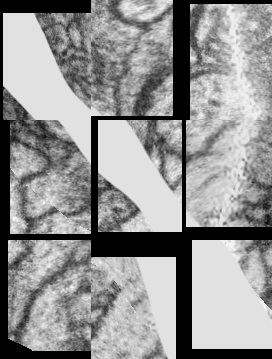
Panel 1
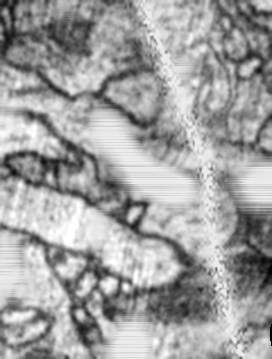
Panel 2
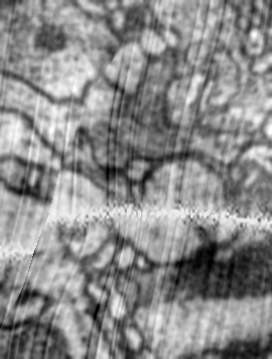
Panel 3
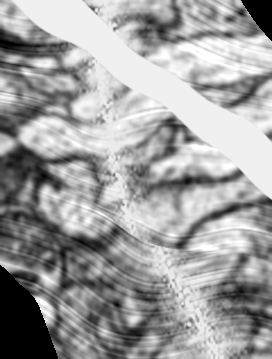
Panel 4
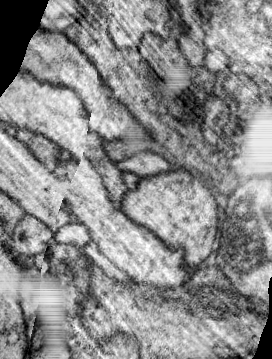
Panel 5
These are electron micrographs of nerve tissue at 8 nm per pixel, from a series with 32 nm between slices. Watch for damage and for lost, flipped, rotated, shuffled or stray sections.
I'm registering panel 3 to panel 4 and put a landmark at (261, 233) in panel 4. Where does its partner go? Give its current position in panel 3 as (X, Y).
(35, 54)

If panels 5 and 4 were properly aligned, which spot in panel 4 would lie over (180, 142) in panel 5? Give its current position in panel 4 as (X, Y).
(131, 258)

